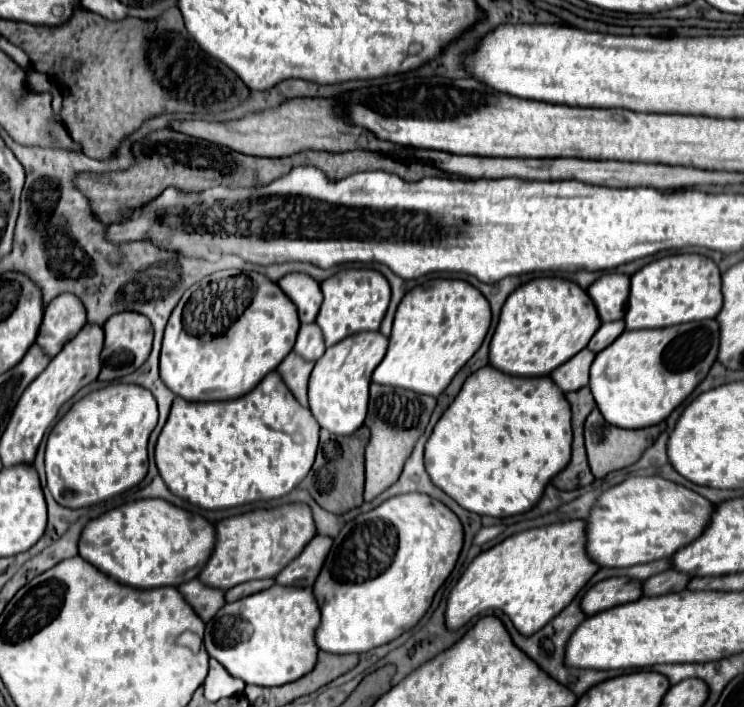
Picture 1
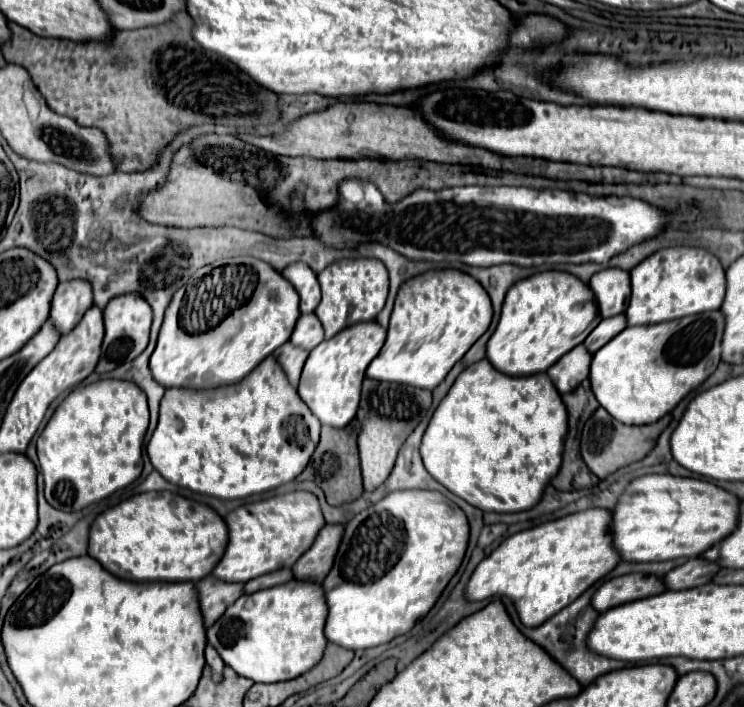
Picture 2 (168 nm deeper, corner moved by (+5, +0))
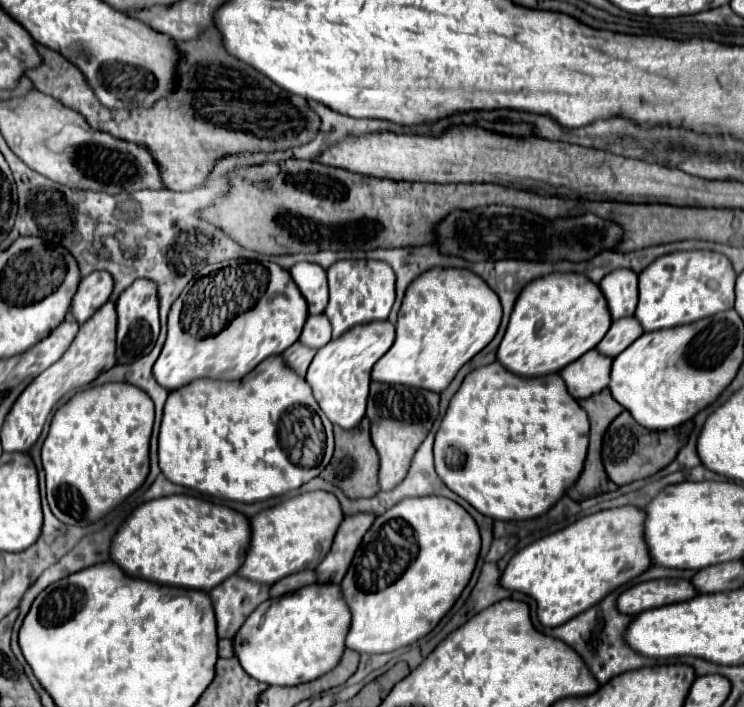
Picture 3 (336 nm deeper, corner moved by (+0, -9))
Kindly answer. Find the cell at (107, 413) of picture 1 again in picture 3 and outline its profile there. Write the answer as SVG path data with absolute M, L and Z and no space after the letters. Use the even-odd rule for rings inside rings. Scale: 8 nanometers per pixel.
M113 382L77 392L55 412L41 450L51 512L63 524L85 526L121 504L149 474L151 430L153 402L137 386Z

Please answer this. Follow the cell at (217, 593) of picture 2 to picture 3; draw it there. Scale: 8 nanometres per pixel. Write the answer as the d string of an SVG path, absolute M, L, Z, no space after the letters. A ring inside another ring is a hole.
M231 576L215 586L209 596L215 608L219 638L233 638L245 618L269 598L269 586Z

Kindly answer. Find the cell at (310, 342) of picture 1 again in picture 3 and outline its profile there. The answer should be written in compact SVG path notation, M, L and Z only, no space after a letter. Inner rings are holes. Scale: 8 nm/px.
M319 314L319 316L309 316L305 326L303 326L303 332L301 332L301 338L299 342L303 346L309 346L313 350L319 350L323 348L327 342L331 340L331 324L329 320L325 318L325 314Z

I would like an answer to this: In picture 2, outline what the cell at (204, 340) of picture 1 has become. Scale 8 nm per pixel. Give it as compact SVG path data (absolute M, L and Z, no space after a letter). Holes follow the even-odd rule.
M226 257L226 259L216 259L210 265L200 267L186 285L182 285L174 295L172 301L166 309L164 315L164 323L160 327L160 335L158 335L158 345L150 357L150 371L152 377L156 377L156 381L160 381L160 385L164 387L192 387L192 389L208 389L208 387L220 387L220 385L230 385L236 381L242 381L262 359L266 359L268 355L272 355L280 345L284 345L296 325L296 319L300 317L300 309L298 309L298 293L296 289L266 261L256 259L256 257Z

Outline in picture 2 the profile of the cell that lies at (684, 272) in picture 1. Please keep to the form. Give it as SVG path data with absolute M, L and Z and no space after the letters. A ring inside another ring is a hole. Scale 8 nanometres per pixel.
M666 247L632 271L632 297L626 309L628 325L650 325L720 309L726 293L726 273L720 261L700 247Z

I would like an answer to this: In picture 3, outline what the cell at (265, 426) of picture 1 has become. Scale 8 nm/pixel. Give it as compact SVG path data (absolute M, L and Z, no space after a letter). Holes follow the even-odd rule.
M281 356L267 358L257 370L237 382L195 380L181 390L169 392L159 432L159 468L169 482L221 500L259 502L281 496L319 476L331 460L333 446L327 446L317 412L319 406L313 400L309 384Z

